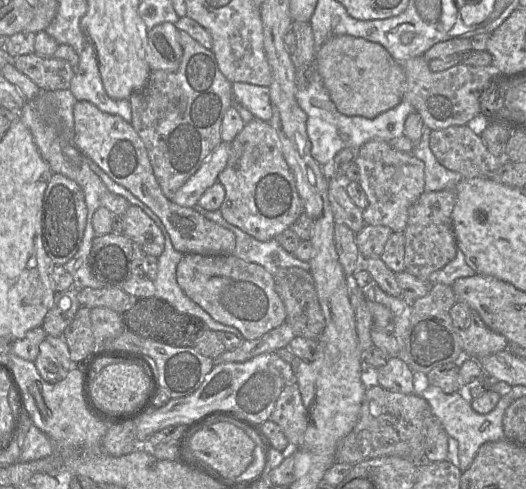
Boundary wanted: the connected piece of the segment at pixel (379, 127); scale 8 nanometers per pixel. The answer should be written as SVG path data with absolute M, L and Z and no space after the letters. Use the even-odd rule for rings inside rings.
M319 73L318 77L313 79L306 88L297 89L296 100L307 115L306 130L311 142L311 155L326 170L335 155L344 148L358 150L370 140L379 139L389 142L394 138L401 137L404 135L407 116L416 111L409 102L402 100L397 106L372 119L360 116L345 116L337 110L332 102ZM389 123L393 124L391 131L388 129Z

